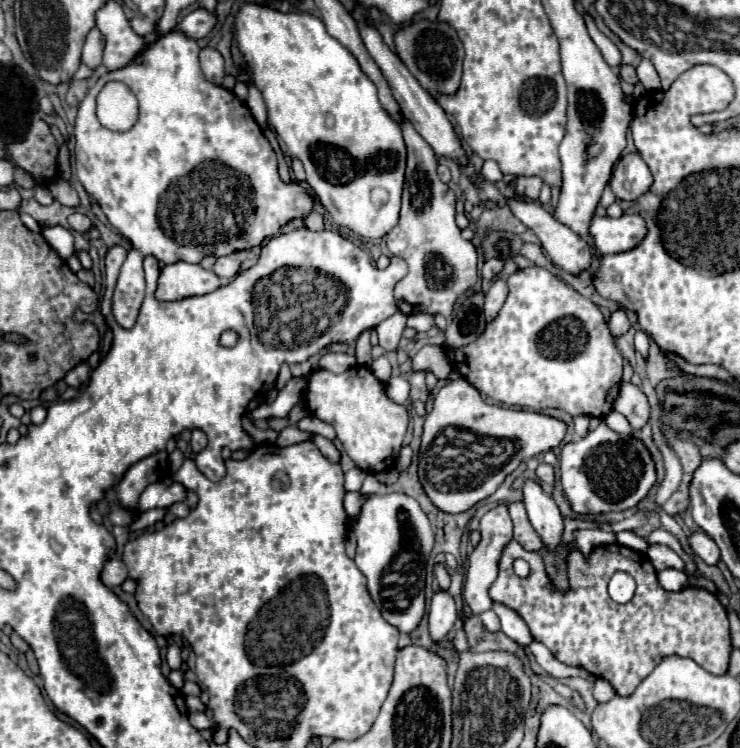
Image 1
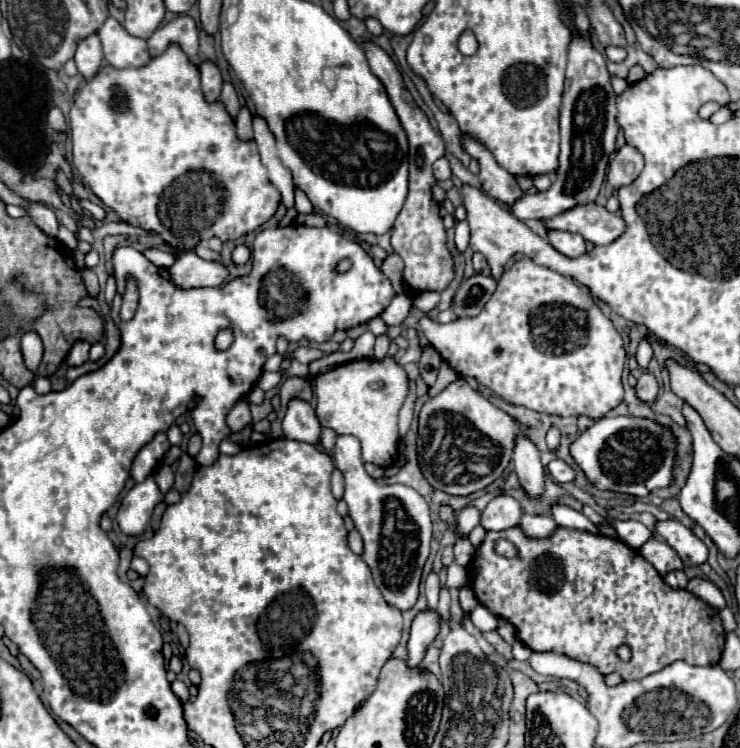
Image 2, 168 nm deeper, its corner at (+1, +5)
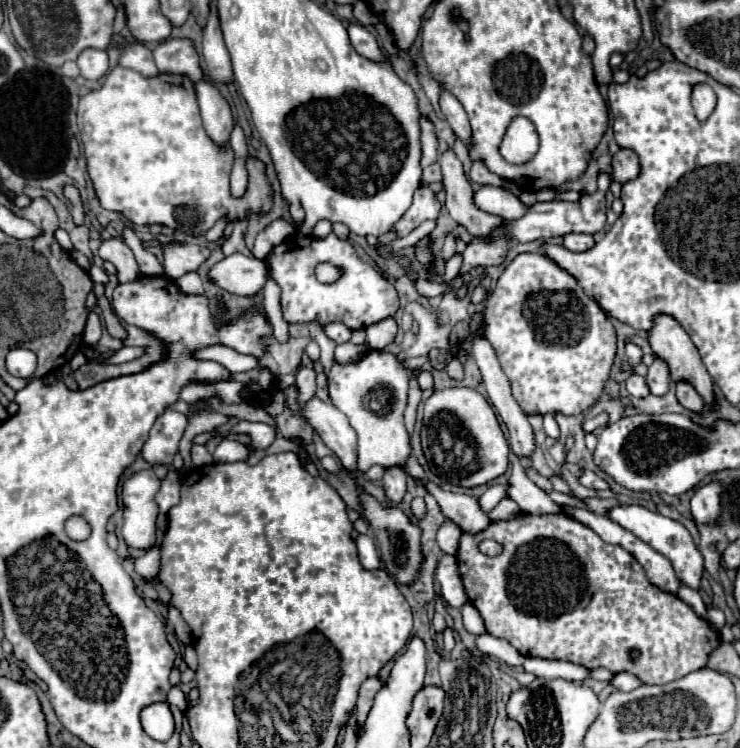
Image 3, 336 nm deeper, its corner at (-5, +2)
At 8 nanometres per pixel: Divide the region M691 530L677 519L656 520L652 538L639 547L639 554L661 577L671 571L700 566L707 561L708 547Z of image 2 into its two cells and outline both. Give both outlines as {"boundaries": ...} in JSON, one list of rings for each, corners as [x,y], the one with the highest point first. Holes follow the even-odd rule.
{"boundaries":[[[[677,519],[656,520],[652,538],[671,547],[679,555],[684,568],[700,566],[707,561],[708,547],[691,530]]],[[[656,538],[648,539],[638,549],[639,554],[655,567],[661,577],[675,570],[684,570],[679,555],[671,547]]]]}

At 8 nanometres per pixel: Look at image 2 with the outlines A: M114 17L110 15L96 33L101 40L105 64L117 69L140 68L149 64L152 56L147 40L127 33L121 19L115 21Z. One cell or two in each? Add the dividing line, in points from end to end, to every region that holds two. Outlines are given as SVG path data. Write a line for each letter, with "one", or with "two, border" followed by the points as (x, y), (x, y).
A: one

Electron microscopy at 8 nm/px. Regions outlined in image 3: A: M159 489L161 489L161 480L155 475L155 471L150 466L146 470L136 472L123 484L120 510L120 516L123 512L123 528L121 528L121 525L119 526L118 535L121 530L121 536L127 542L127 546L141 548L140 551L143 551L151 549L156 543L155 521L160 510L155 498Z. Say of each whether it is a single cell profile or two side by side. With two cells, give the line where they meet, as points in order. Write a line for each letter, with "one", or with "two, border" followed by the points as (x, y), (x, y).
A: one

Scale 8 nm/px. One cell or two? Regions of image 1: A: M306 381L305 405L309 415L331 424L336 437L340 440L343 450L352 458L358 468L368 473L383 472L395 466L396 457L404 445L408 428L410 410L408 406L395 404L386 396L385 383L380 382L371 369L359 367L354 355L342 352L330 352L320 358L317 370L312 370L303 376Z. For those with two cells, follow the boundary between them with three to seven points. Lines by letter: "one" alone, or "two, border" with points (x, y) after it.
A: two, border (356, 365), (340, 373), (332, 372), (321, 366), (319, 367)

